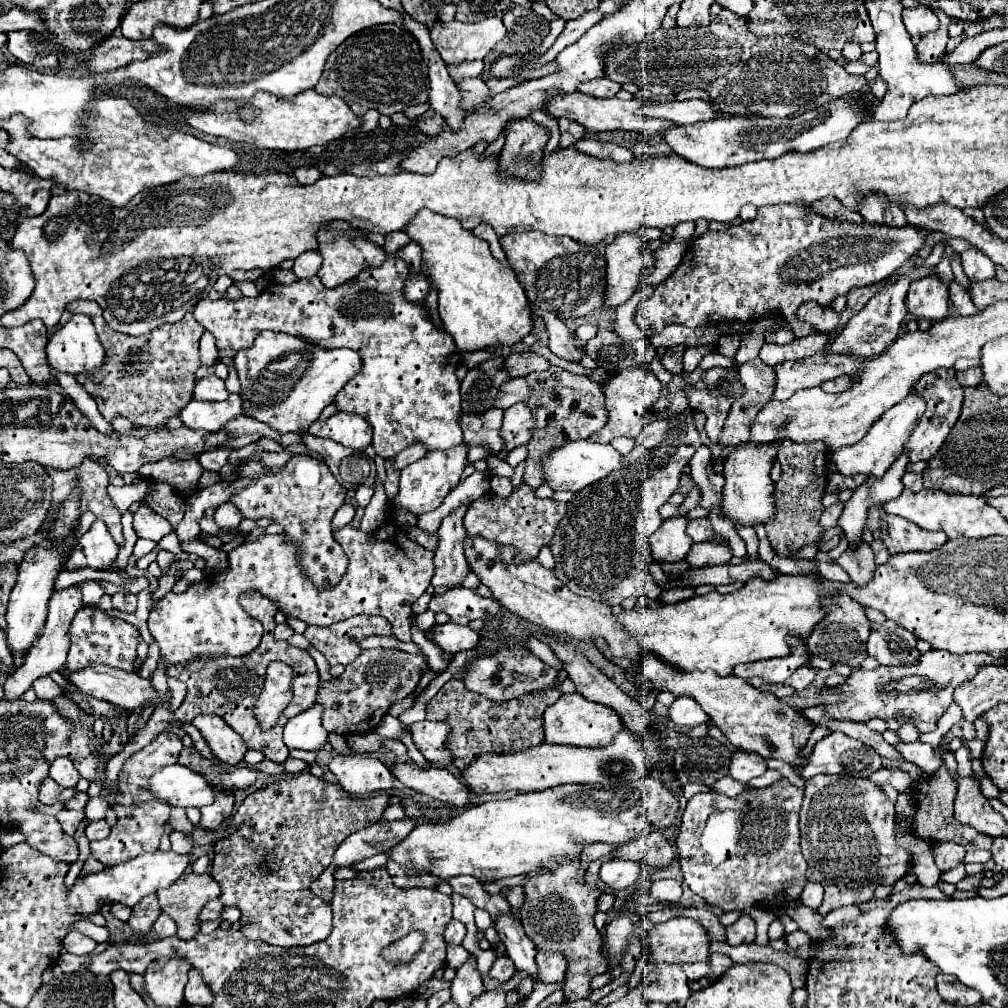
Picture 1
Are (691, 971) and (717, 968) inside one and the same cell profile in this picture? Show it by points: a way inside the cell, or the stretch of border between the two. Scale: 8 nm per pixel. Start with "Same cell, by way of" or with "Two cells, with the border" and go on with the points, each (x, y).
Two cells, with the border (688, 981), (699, 980), (703, 977), (706, 977), (710, 971), (710, 960)

